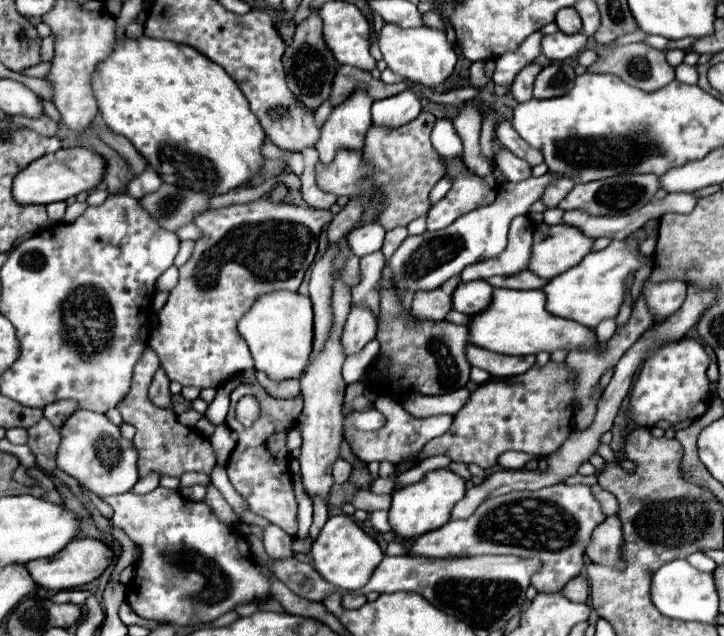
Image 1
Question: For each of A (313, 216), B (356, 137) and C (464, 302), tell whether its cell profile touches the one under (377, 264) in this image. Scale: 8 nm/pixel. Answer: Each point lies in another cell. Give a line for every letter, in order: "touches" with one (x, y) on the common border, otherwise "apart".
A: apart
B: apart
C: apart

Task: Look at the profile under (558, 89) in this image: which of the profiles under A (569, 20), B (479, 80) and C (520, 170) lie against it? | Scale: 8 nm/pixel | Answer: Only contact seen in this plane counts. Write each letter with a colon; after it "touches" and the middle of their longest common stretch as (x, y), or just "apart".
A: apart
B: apart
C: apart

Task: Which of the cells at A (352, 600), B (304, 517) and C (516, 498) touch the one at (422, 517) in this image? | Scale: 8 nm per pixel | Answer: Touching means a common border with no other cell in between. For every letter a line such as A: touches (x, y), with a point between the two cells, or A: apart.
A: apart
B: apart
C: touches (433, 529)

